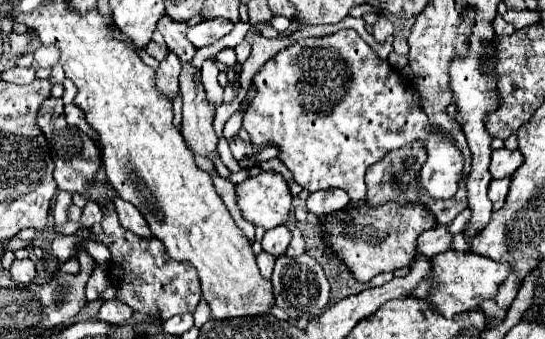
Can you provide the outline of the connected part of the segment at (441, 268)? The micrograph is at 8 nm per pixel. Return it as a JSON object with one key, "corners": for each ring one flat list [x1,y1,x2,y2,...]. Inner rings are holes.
{"corners":[[448,250,448,252,434,256,434,262,436,262,434,264,434,276,432,276,434,288,432,288,432,294,428,300,446,318,454,318,456,314,478,308,482,304,482,300,492,300,498,294,500,284,510,274,510,264,486,258,486,256,478,256,472,252]]}

